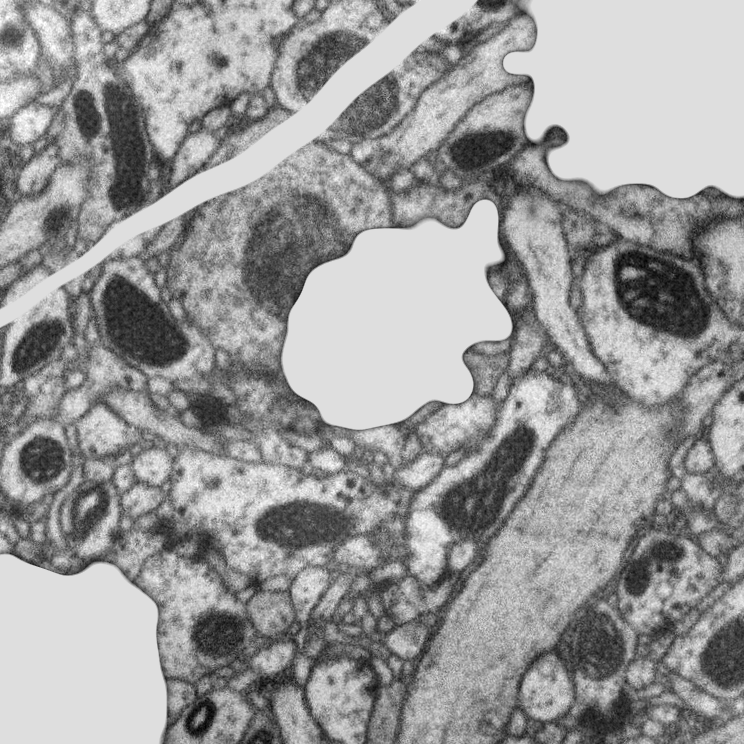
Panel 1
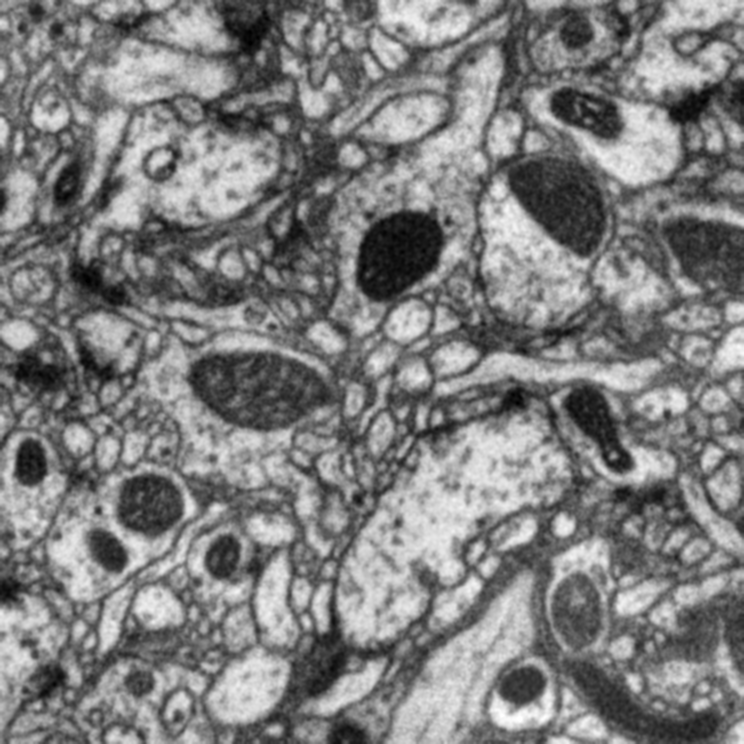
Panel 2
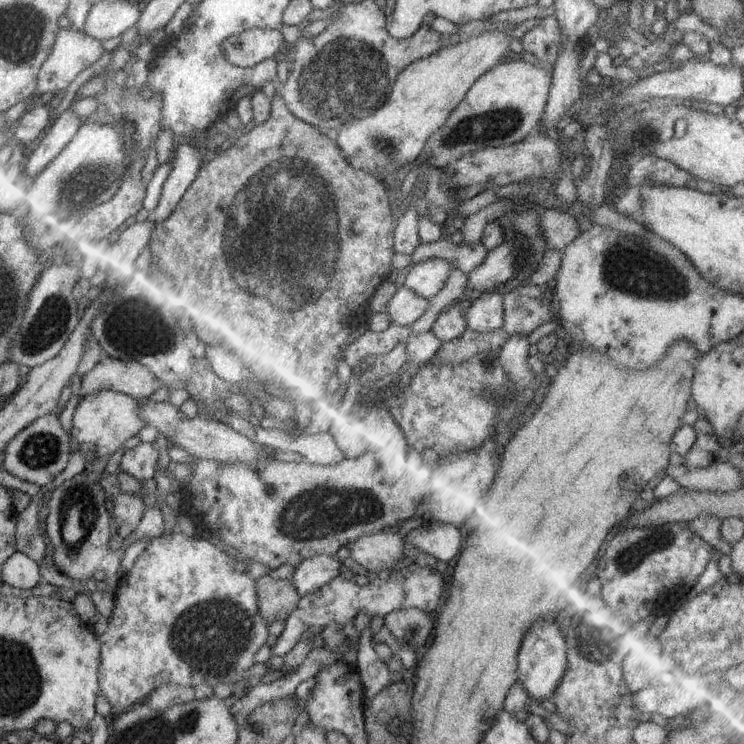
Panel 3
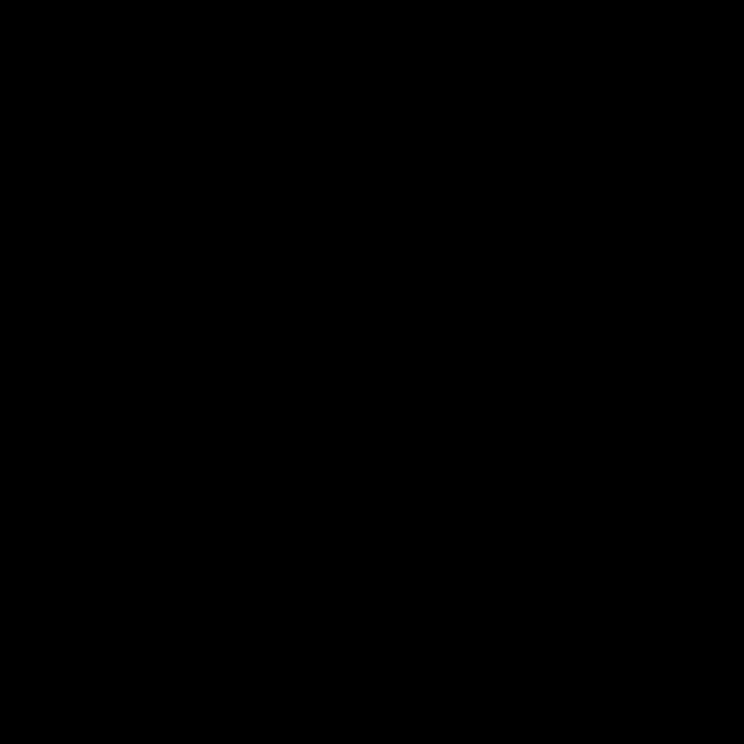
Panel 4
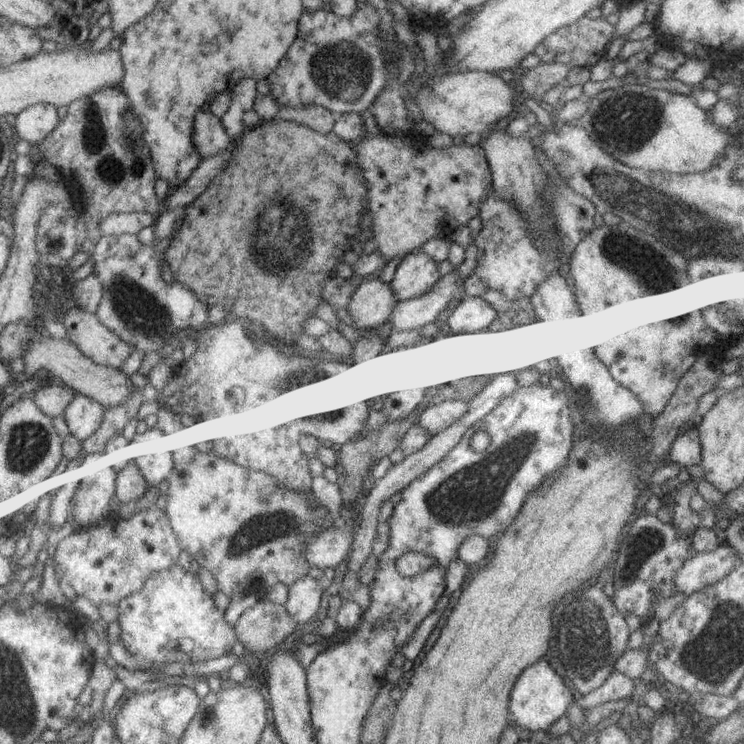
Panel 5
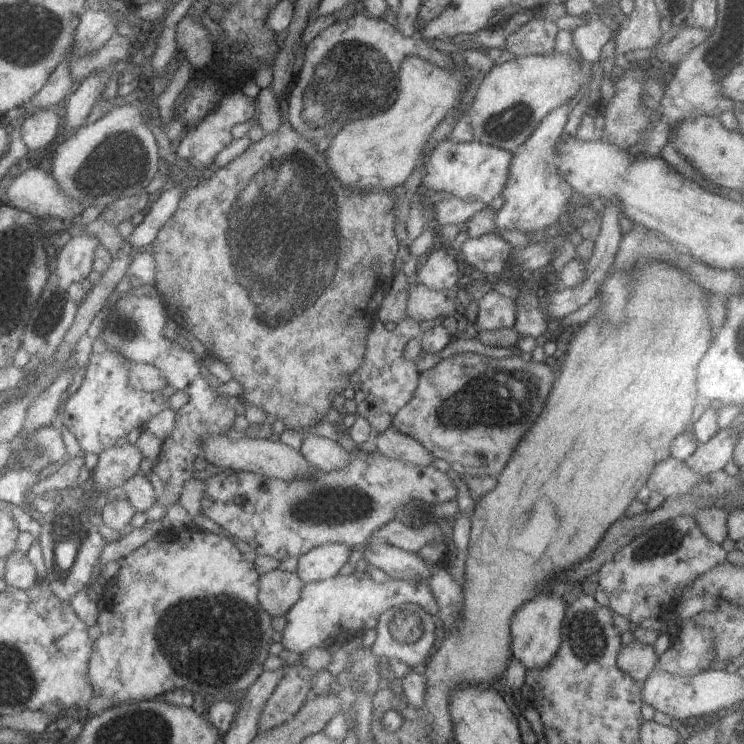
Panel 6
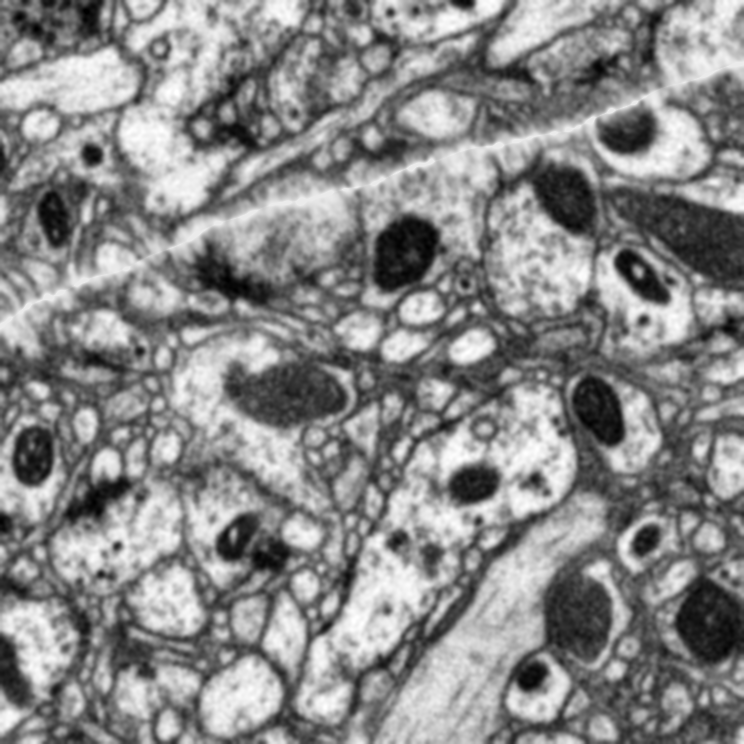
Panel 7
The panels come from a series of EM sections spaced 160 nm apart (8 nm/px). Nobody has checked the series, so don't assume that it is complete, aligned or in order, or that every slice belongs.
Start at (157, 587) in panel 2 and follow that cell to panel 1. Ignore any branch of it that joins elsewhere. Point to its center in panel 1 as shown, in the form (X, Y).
(178, 622)

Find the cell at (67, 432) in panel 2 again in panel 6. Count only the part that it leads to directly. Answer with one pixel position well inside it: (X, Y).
(106, 407)

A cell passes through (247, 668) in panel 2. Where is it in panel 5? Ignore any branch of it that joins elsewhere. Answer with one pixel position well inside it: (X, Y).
(230, 724)

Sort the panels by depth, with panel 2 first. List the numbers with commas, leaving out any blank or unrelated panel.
2, 7, 5, 1, 3, 6

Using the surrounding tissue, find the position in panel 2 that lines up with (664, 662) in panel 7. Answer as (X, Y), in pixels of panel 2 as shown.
(658, 664)

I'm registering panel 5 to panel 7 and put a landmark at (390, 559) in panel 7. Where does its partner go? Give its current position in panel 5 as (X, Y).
(388, 573)

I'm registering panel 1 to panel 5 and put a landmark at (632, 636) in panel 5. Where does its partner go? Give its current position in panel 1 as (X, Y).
(640, 641)

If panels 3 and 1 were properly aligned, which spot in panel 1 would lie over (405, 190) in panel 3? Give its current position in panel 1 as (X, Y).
(416, 202)

